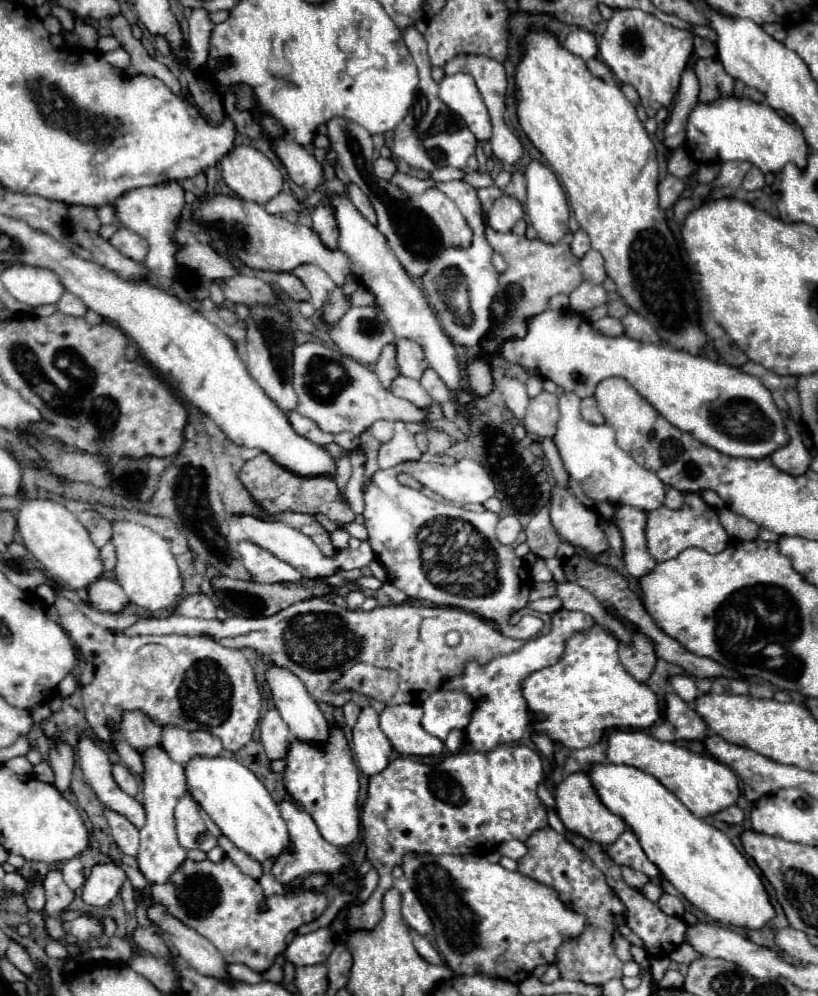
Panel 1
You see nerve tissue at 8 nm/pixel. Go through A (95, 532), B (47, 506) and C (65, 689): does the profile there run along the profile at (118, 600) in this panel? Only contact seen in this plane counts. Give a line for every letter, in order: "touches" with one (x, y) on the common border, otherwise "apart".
A: apart
B: touches (92, 582)
C: apart

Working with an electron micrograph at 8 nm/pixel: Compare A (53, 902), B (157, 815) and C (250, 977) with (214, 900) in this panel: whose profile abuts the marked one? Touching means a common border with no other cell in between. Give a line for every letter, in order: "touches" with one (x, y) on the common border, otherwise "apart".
A: apart
B: touches (170, 874)
C: touches (247, 966)

